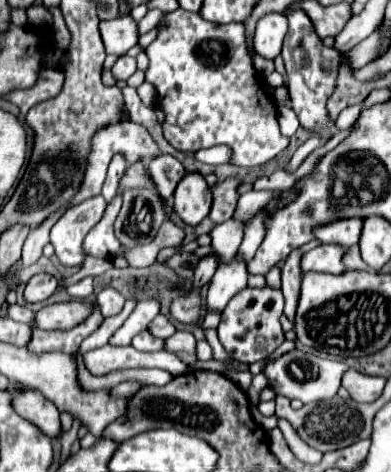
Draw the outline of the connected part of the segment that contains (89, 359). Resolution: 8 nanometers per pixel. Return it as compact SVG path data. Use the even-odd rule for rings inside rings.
M111 345L87 351L83 355L83 363L93 375L107 375L115 369L127 369L127 367L159 367L167 369L171 375L187 371L187 365L167 351L141 353L133 347L111 347Z

